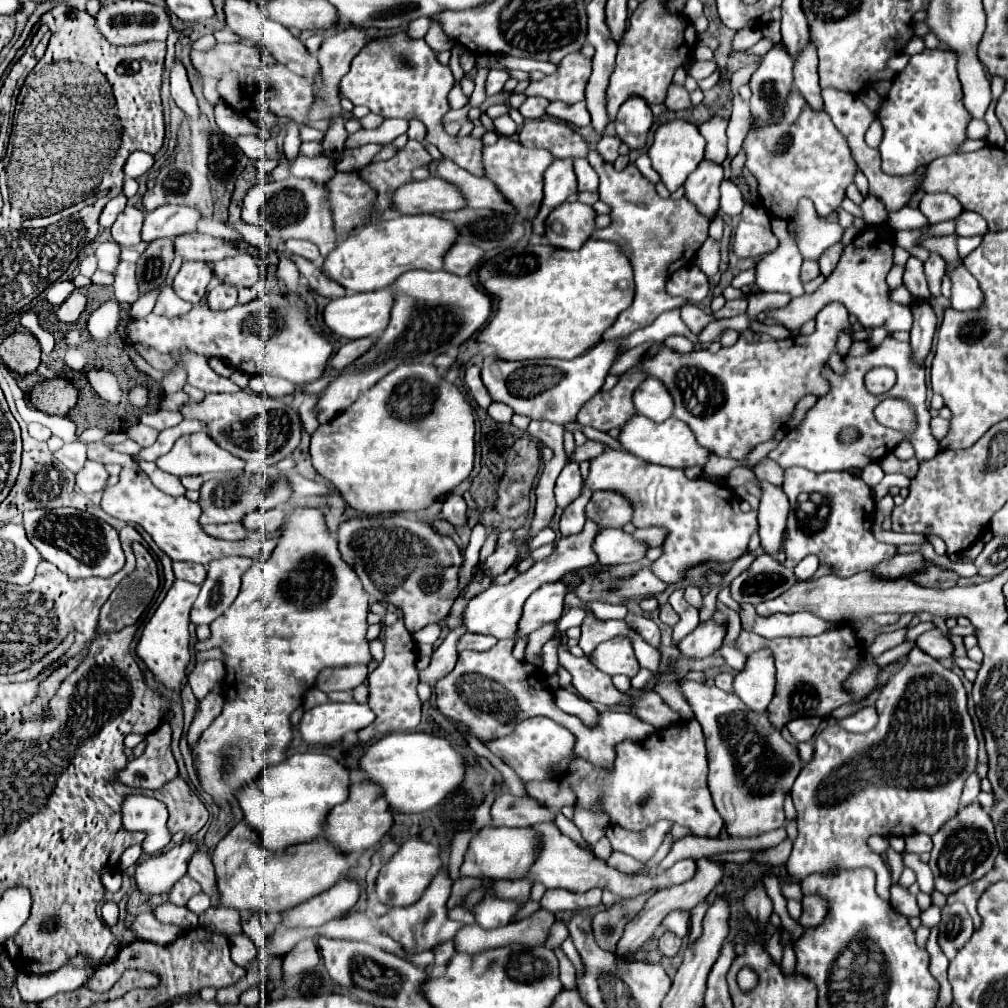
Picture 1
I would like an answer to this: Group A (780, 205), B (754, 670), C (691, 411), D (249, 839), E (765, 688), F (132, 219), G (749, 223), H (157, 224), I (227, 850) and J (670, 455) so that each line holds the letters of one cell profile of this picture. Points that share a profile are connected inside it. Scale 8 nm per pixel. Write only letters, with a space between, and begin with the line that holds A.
A
B E
C
D I
F
G
H
J

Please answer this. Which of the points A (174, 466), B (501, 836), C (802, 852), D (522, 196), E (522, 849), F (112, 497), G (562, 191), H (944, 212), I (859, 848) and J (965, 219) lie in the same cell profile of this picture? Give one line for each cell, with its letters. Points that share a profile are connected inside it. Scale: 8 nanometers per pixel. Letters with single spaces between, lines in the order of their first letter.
A
B E
C I
D
F
G
H
J

